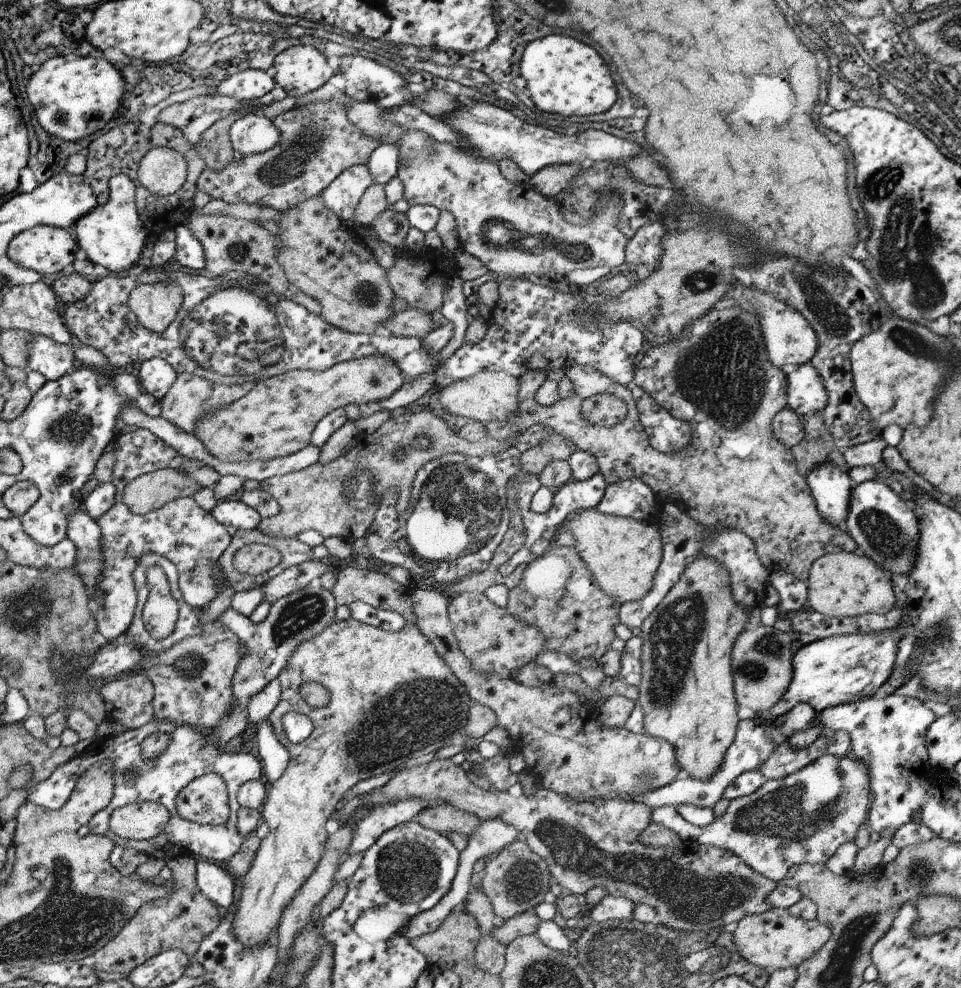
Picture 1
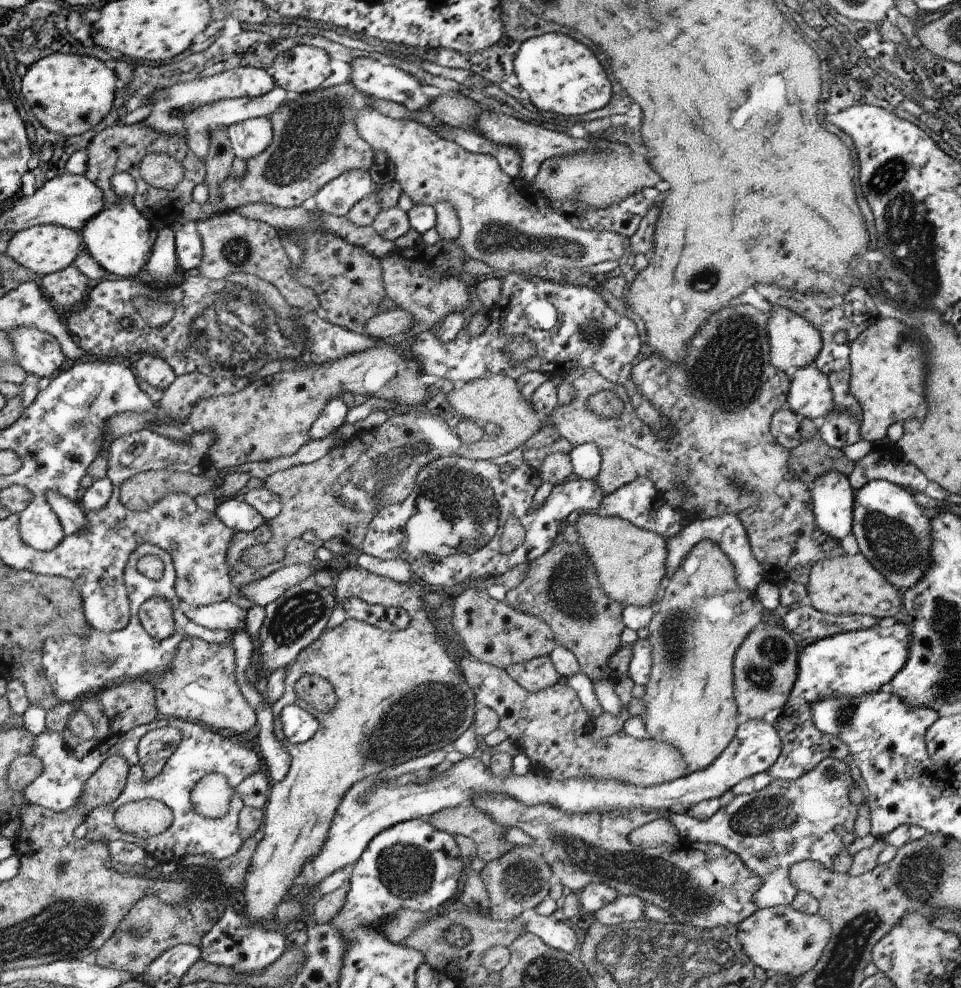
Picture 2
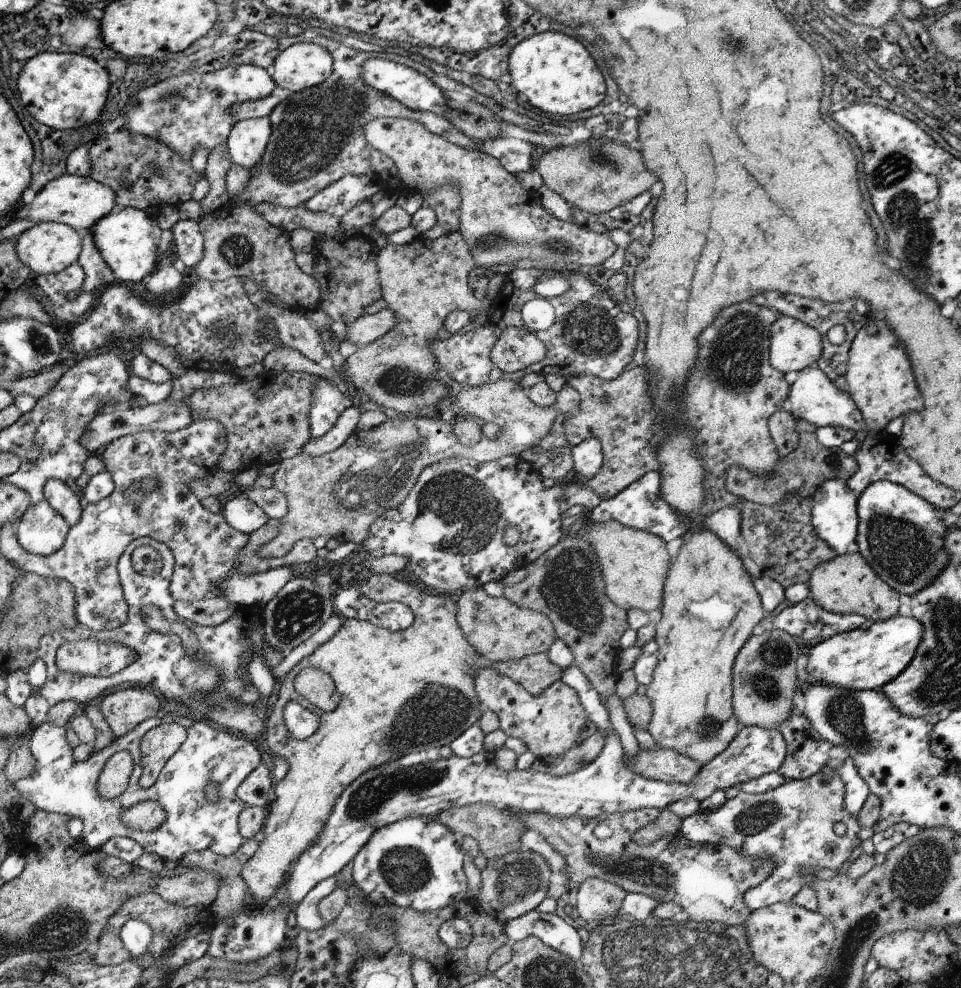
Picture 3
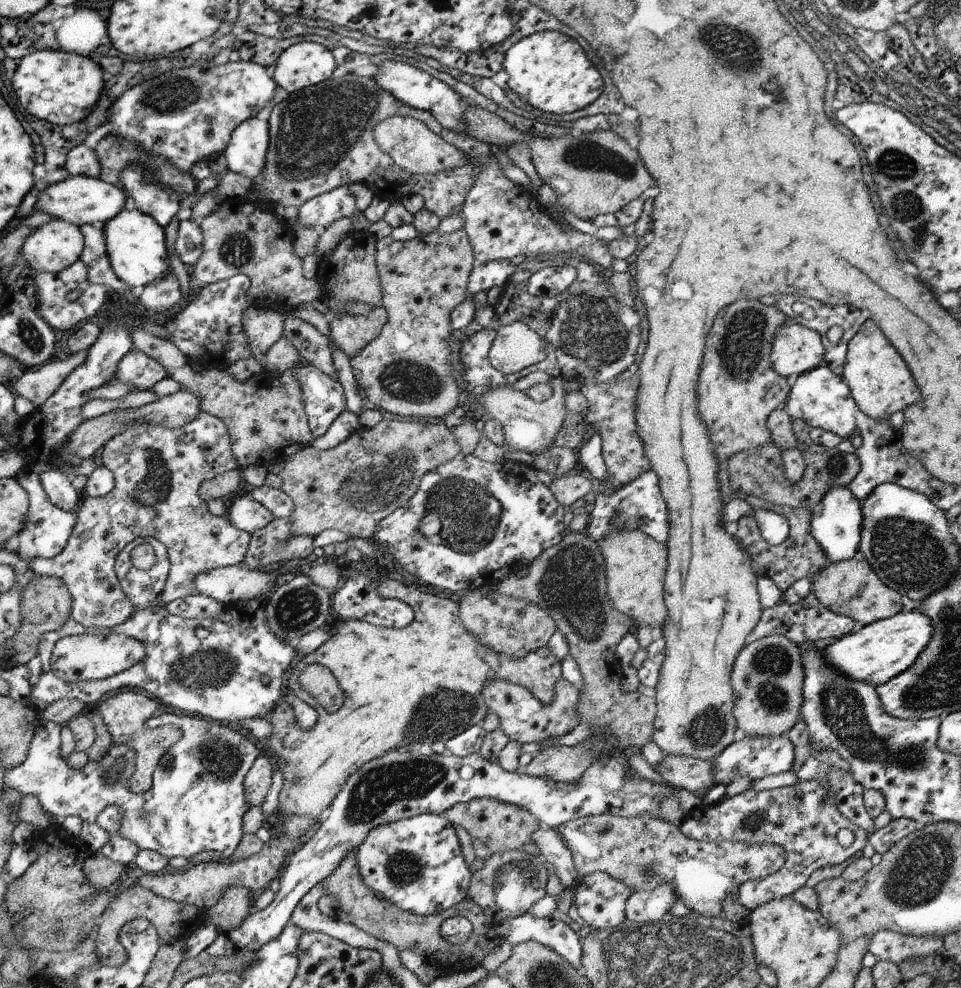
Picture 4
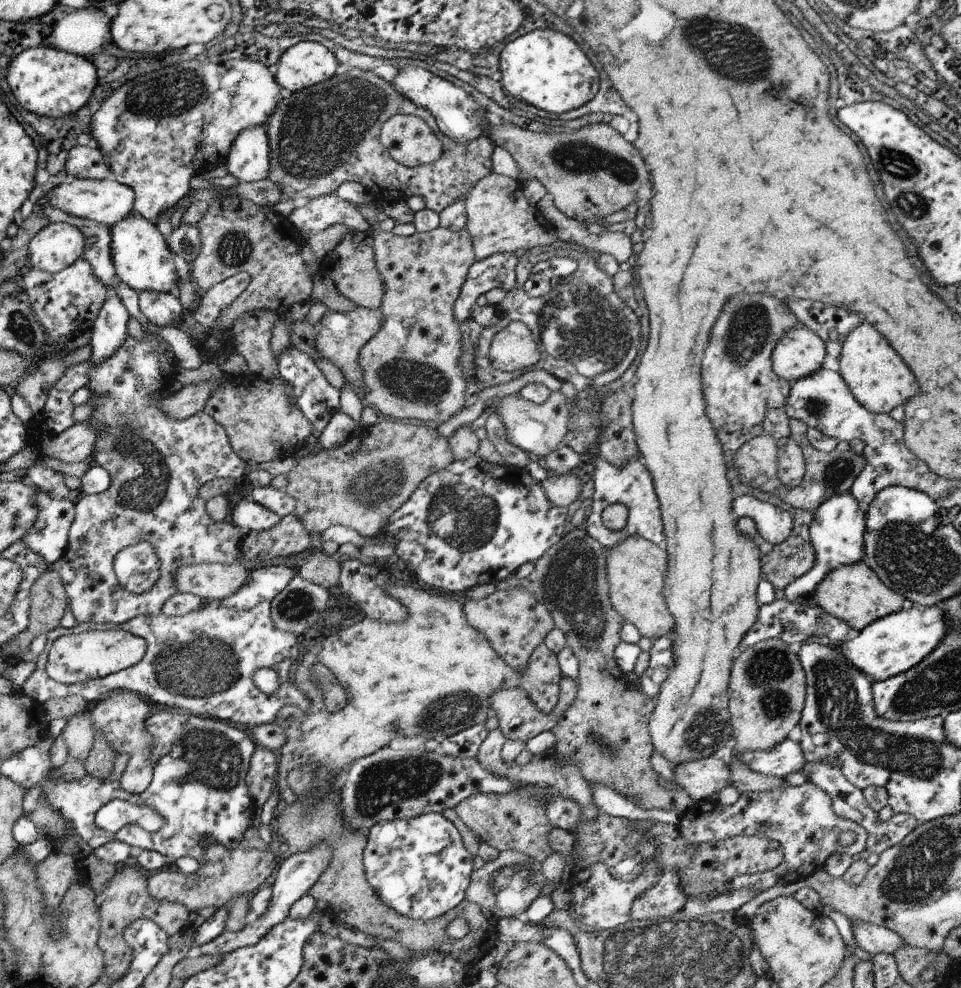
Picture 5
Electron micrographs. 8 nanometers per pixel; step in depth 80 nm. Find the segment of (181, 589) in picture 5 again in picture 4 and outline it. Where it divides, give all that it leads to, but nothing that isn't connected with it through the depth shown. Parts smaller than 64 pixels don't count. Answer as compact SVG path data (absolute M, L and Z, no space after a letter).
M241 563L200 572L194 578L194 586L200 595L230 607L238 600L252 600L274 590L276 573L260 572Z

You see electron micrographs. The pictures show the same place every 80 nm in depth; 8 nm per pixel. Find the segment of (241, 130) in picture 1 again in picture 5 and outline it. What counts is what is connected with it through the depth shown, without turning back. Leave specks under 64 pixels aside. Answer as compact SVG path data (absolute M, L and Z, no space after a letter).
M264 125L239 135L225 163L228 173L240 181L262 181L271 171L271 149Z

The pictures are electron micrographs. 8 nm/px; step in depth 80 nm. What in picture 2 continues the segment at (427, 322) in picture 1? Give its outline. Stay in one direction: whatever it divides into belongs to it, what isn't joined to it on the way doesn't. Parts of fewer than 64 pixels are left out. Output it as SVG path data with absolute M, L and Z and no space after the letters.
M396 309L384 314L372 316L367 324L362 326L362 334L372 336L374 340L389 340L390 338L402 338L404 332L412 326L412 316L404 310Z

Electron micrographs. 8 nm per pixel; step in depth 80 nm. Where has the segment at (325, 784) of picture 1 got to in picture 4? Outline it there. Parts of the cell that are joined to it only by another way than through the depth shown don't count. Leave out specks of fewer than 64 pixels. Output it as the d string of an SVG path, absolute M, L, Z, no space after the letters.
M390 573L380 575L375 590L382 597L396 598L410 606L414 612L412 624L396 629L378 627L354 619L341 621L337 625L338 632L332 634L330 640L326 640L322 646L306 654L302 660L298 660L296 666L290 668L288 686L293 694L300 694L302 692L299 684L300 674L311 664L321 664L328 668L338 681L345 695L344 705L335 713L328 713L322 707L317 708L318 720L309 730L302 730L298 726L294 710L284 702L278 704L269 717L272 736L268 740L268 746L278 756L278 770L282 772L283 778L277 810L284 816L284 820L278 822L278 836L275 836L274 830L270 829L272 836L264 843L261 852L243 860L236 861L224 857L207 860L179 874L144 874L136 883L157 896L186 905L195 905L196 908L205 910L218 904L223 892L232 886L246 888L249 892L264 890L278 876L288 852L297 851L302 846L308 832L318 824L322 812L331 807L344 784L347 784L352 774L362 764L384 756L388 750L408 746L410 742L424 740L429 745L434 742L445 744L454 735L481 724L487 718L489 710L483 700L484 684L492 680L506 680L526 688L542 704L550 704L554 700L554 686L562 679L561 661L547 647L528 654L522 660L512 660L496 654L494 650L484 646L476 636L467 632L459 616L459 604L450 598L442 598L436 594L422 592L416 587L406 586Z

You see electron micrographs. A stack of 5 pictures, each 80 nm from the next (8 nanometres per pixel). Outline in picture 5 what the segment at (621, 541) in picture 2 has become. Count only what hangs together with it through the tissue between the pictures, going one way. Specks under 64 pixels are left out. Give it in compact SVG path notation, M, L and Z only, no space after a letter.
M642 536L630 538L612 546L607 559L609 600L626 623L638 628L641 637L660 638L671 635L674 618L664 599L664 586L668 572L668 552L664 546L652 544Z

